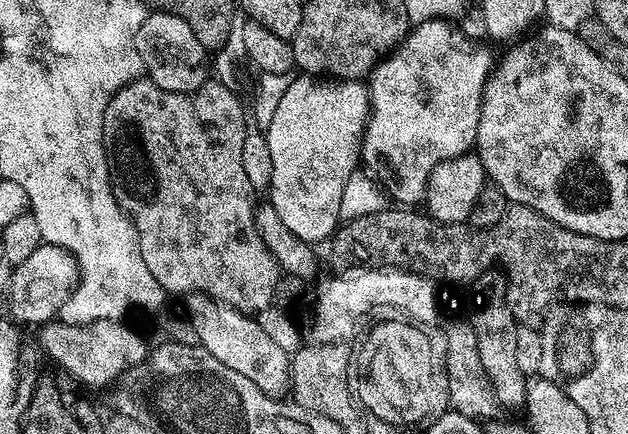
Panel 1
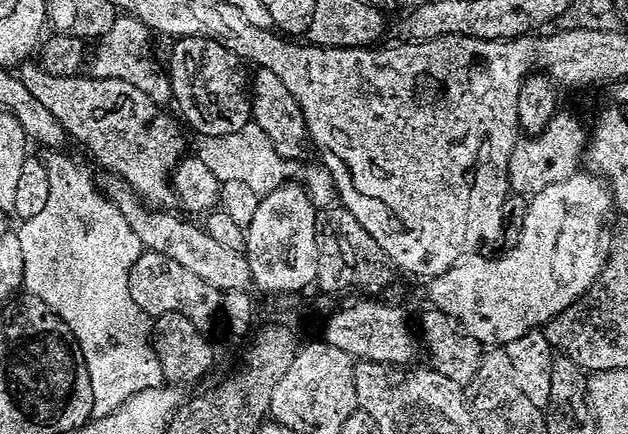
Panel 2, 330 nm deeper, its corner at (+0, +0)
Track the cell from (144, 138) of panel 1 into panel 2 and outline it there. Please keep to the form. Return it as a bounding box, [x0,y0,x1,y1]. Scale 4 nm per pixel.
[18,62,185,206]

